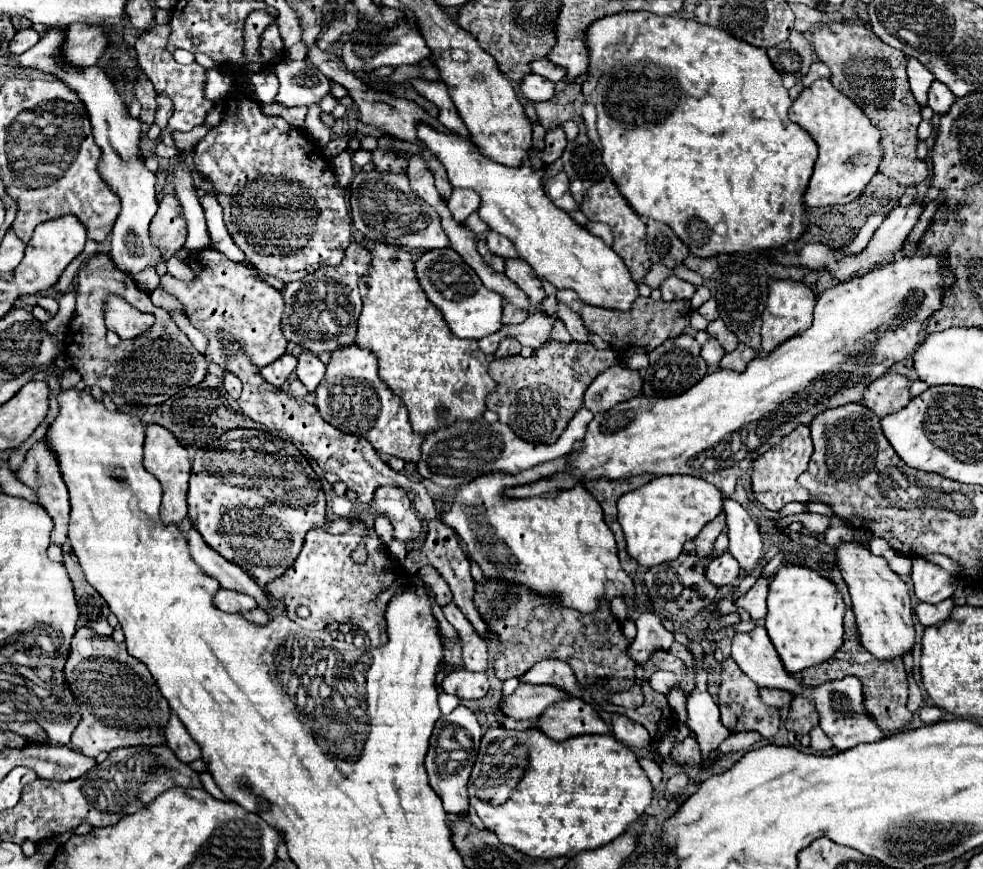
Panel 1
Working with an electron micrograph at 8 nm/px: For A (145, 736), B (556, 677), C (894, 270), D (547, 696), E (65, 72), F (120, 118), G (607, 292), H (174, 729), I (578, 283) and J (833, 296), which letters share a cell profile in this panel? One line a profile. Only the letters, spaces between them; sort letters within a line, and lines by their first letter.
A
B
C J
D
E F
G I
H

